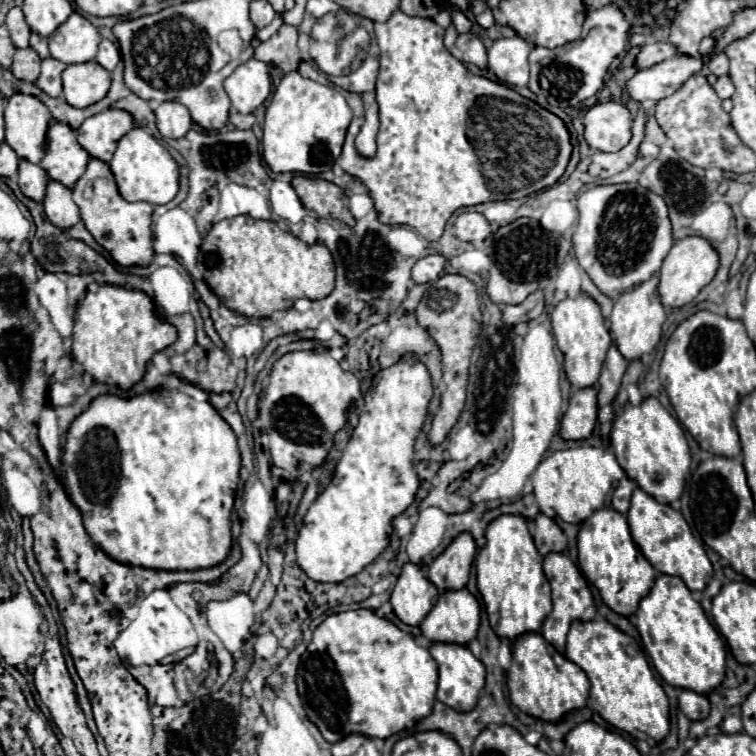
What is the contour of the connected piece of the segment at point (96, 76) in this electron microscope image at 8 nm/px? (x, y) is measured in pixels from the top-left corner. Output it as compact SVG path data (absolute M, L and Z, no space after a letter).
M96 61L68 65L62 73L64 99L72 107L88 107L106 97L110 89L110 73Z

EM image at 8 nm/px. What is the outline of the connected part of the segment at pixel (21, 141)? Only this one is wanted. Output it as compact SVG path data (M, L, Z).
M14 93L6 101L6 143L20 159L40 163L46 153L46 131L50 127L50 111L30 95Z

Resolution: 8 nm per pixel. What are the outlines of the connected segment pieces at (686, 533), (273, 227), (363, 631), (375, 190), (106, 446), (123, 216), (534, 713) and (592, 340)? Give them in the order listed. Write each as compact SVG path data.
M636 489L626 519L636 547L642 551L642 555L652 563L656 571L680 577L690 591L702 591L710 583L712 563L704 547L692 537L692 531L684 521L682 513L674 511L670 505L658 503L652 495L644 493L642 489Z
M248 215L222 219L212 225L202 241L198 253L198 271L216 297L232 311L246 317L270 317L274 311L290 309L296 299L324 299L334 289L334 261L330 251L322 245L308 245L288 231L282 231L274 221L258 221Z
M358 609L330 615L316 627L308 651L310 653L302 655L298 667L298 693L308 719L328 743L338 743L338 739L354 735L354 731L358 731L358 735L370 735L370 739L388 739L430 715L430 707L436 701L438 665L408 633L400 631L388 619L378 617L374 611Z
M398 9L388 21L374 23L374 31L380 48L376 79L380 121L376 139L378 151L370 159L358 157L354 139L364 121L362 97L358 93L342 91L354 111L354 117L346 133L338 165L368 187L374 197L380 223L408 225L424 239L438 241L446 221L456 209L498 199L522 199L554 185L562 177L572 153L570 135L562 119L506 85L469 73L461 61L446 51L438 25L432 19L408 17Z
M150 391L144 395L136 395L132 399L122 399L116 395L100 395L96 397L90 407L74 419L74 423L68 429L64 455L62 455L64 471L66 471L66 485L70 487L72 501L78 505L84 527L92 541L112 559L118 559L118 563L126 565L138 565L146 569L164 569L164 571L194 571L194 569L208 569L218 563L222 563L232 549L232 527L230 527L230 515L234 505L234 491L240 483L241 458L236 435L232 427L216 413L216 409L210 403L196 403L190 397L182 395L180 391Z
M90 159L86 173L78 179L72 189L74 203L80 209L80 217L96 239L100 247L104 247L110 257L122 267L146 267L152 263L154 249L152 249L152 205L150 203L128 203L120 197L114 175L104 161Z
M526 633L512 645L512 667L508 669L510 701L526 715L556 723L566 713L582 709L588 701L590 681L586 673L560 655L540 633Z
M580 293L578 297L564 299L562 303L556 305L552 313L552 329L554 329L556 345L564 355L564 371L570 385L576 389L594 387L598 383L600 369L606 359L606 351L612 345L612 337L608 333L608 327L604 325L596 301L584 293Z

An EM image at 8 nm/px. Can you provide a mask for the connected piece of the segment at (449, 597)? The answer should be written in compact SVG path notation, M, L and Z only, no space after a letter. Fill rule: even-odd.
M468 589L446 591L434 609L420 623L426 639L450 639L450 643L470 643L480 625L480 605Z

